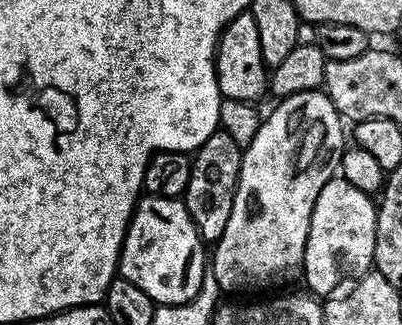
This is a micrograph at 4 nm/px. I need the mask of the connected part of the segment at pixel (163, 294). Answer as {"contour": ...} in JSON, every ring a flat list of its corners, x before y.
{"contour":[[144,194,132,211,124,243,120,245,119,277,138,284,155,303,177,306,200,294,205,273,206,243,200,238,194,220,190,220,183,201]]}

